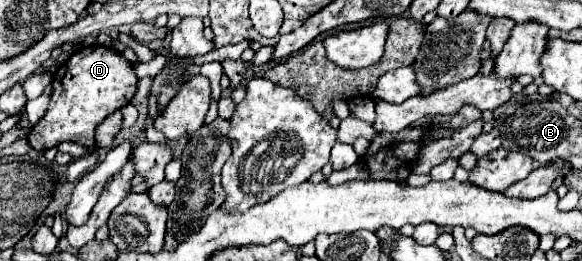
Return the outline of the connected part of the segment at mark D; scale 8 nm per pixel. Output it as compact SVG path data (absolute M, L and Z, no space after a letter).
M82 46L76 50L52 78L50 106L36 126L28 134L28 142L34 150L48 150L60 142L76 142L86 148L94 148L94 130L114 110L126 106L136 92L138 78L134 66L116 50L106 46Z

